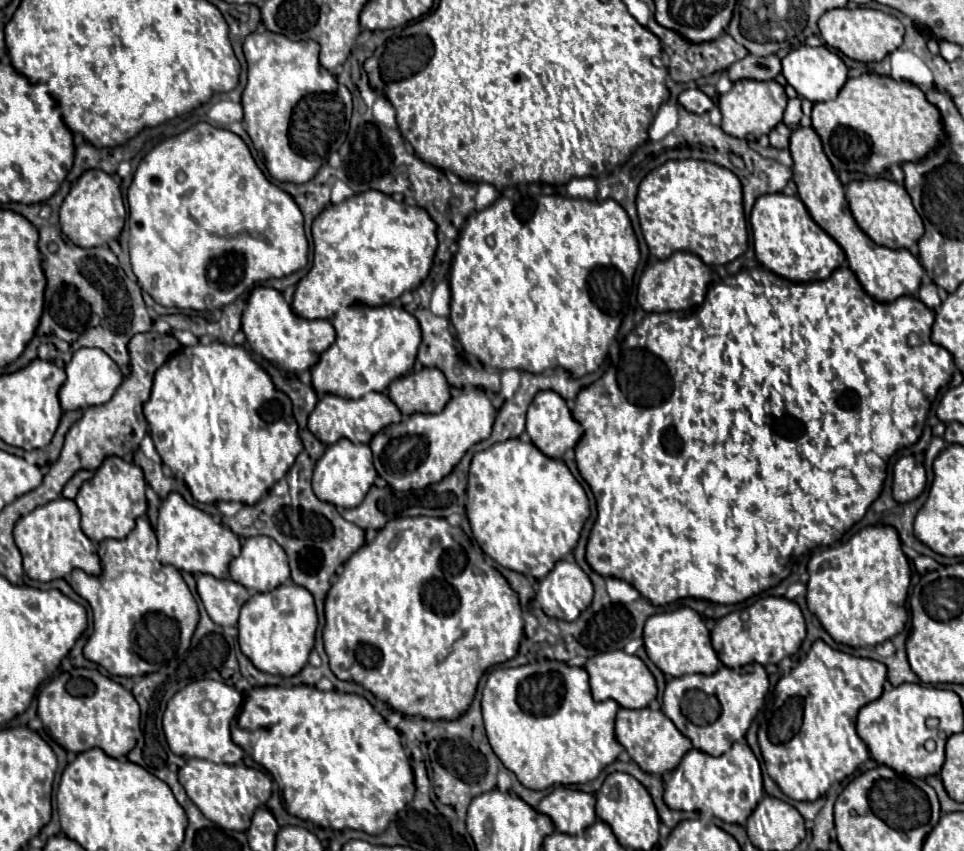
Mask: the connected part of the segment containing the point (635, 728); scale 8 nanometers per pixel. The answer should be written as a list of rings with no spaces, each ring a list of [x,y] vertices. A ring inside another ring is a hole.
[[[619,708],[615,722],[615,738],[627,750],[627,754],[639,764],[639,768],[651,774],[671,772],[673,768],[677,768],[679,760],[693,748],[691,740],[685,738],[661,710],[651,710],[651,708],[641,708],[641,710]]]

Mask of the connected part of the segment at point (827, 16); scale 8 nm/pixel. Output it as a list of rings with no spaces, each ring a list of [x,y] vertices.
[[[871,8],[829,10],[819,18],[819,28],[821,28],[821,38],[825,40],[827,46],[859,62],[881,62],[887,54],[891,54],[901,46],[903,34],[905,34],[903,24],[895,16],[889,16],[881,10],[871,10]]]

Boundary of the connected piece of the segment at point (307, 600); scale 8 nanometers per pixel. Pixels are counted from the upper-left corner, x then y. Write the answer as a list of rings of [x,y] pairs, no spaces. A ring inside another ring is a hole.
[[[287,582],[271,592],[253,594],[239,616],[239,648],[261,672],[275,676],[295,676],[307,664],[315,642],[317,612],[311,592],[303,586]]]

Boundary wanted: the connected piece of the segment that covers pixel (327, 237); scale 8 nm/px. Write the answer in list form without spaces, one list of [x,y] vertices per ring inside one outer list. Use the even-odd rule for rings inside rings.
[[[377,190],[355,194],[337,206],[329,204],[313,220],[313,266],[297,284],[293,312],[307,320],[331,320],[343,306],[391,304],[427,278],[437,250],[435,230],[423,208],[395,202]]]

